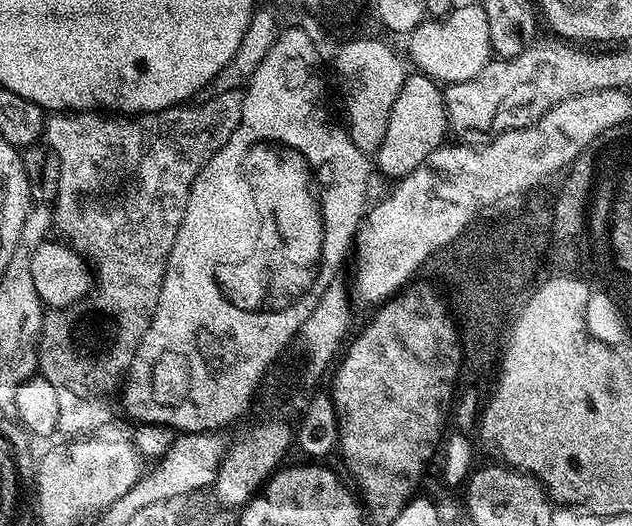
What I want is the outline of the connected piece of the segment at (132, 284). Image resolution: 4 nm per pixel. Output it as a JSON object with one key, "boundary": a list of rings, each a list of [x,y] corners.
{"boundary":[[[241,89],[224,91],[218,94],[214,99],[208,100],[207,103],[198,103],[191,101],[189,104],[181,106],[173,106],[167,110],[157,110],[154,114],[140,114],[134,116],[130,122],[106,122],[110,116],[106,112],[54,112],[47,117],[46,133],[44,142],[49,149],[57,154],[60,164],[66,162],[66,174],[74,174],[74,178],[78,178],[78,174],[82,174],[82,138],[86,138],[86,154],[94,154],[94,162],[98,162],[98,158],[106,158],[106,162],[110,162],[116,172],[127,170],[128,173],[134,174],[135,186],[130,186],[126,190],[126,199],[123,200],[122,206],[111,206],[104,204],[101,210],[86,210],[86,218],[82,218],[82,206],[78,206],[78,202],[74,202],[74,194],[56,194],[56,230],[57,233],[63,234],[61,237],[79,254],[83,255],[92,267],[92,293],[74,302],[70,306],[54,308],[45,315],[42,324],[42,334],[39,336],[38,344],[38,370],[41,377],[48,380],[48,384],[52,384],[52,388],[56,391],[58,403],[60,403],[60,420],[58,421],[58,434],[72,434],[68,436],[82,436],[87,432],[85,430],[96,430],[98,432],[101,426],[106,426],[110,422],[110,417],[114,414],[114,402],[116,406],[116,395],[119,393],[120,387],[123,385],[124,379],[129,371],[132,360],[136,356],[136,348],[140,348],[140,340],[144,336],[144,332],[148,332],[152,316],[156,312],[156,304],[160,300],[160,288],[164,284],[164,272],[168,264],[168,256],[172,252],[172,244],[176,244],[176,232],[182,223],[184,216],[184,208],[188,204],[188,196],[192,184],[196,180],[196,176],[202,171],[202,165],[206,163],[210,157],[220,148],[224,148],[224,144],[228,144],[228,140],[232,136],[232,132],[238,126],[238,121],[242,119],[242,100],[244,94]]]}

